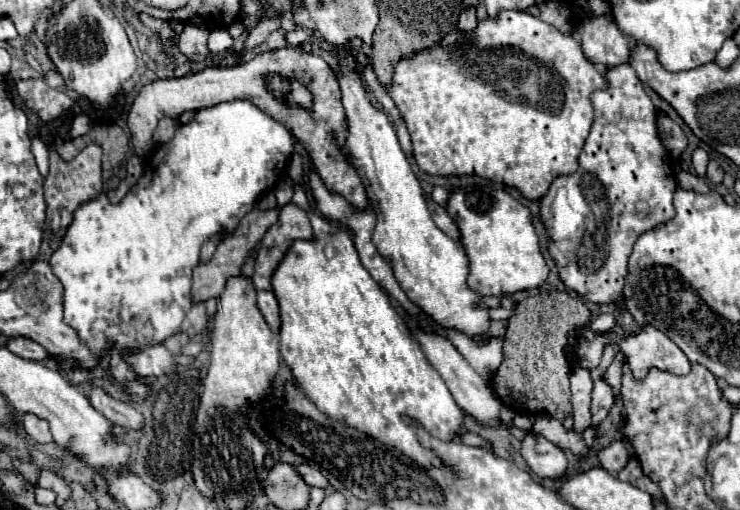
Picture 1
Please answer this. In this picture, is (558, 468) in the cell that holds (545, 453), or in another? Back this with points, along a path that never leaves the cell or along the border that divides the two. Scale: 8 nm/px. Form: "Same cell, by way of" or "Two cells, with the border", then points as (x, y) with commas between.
Same cell, by way of (550, 462)

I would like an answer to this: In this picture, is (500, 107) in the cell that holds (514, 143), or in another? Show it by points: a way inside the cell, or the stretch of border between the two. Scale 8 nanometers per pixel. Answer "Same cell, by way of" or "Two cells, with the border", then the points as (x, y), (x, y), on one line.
Same cell, by way of (511, 109)

